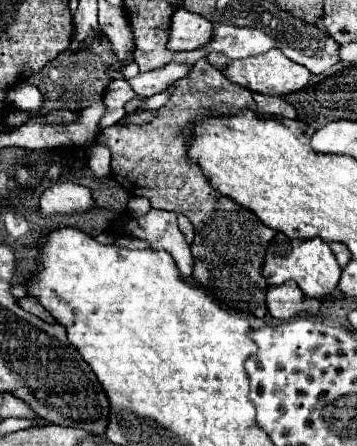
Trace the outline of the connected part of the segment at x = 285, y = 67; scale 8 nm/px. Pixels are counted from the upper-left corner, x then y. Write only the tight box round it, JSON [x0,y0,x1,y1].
[207,50,311,96]

